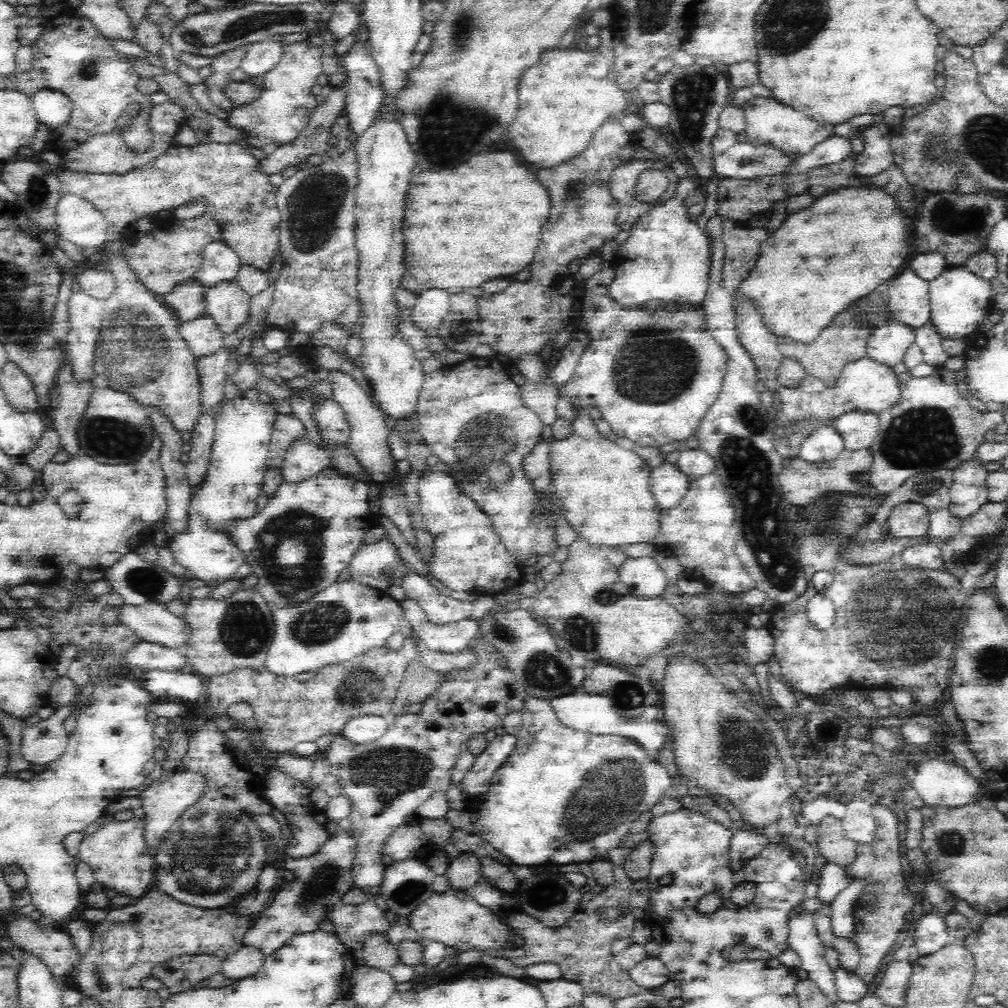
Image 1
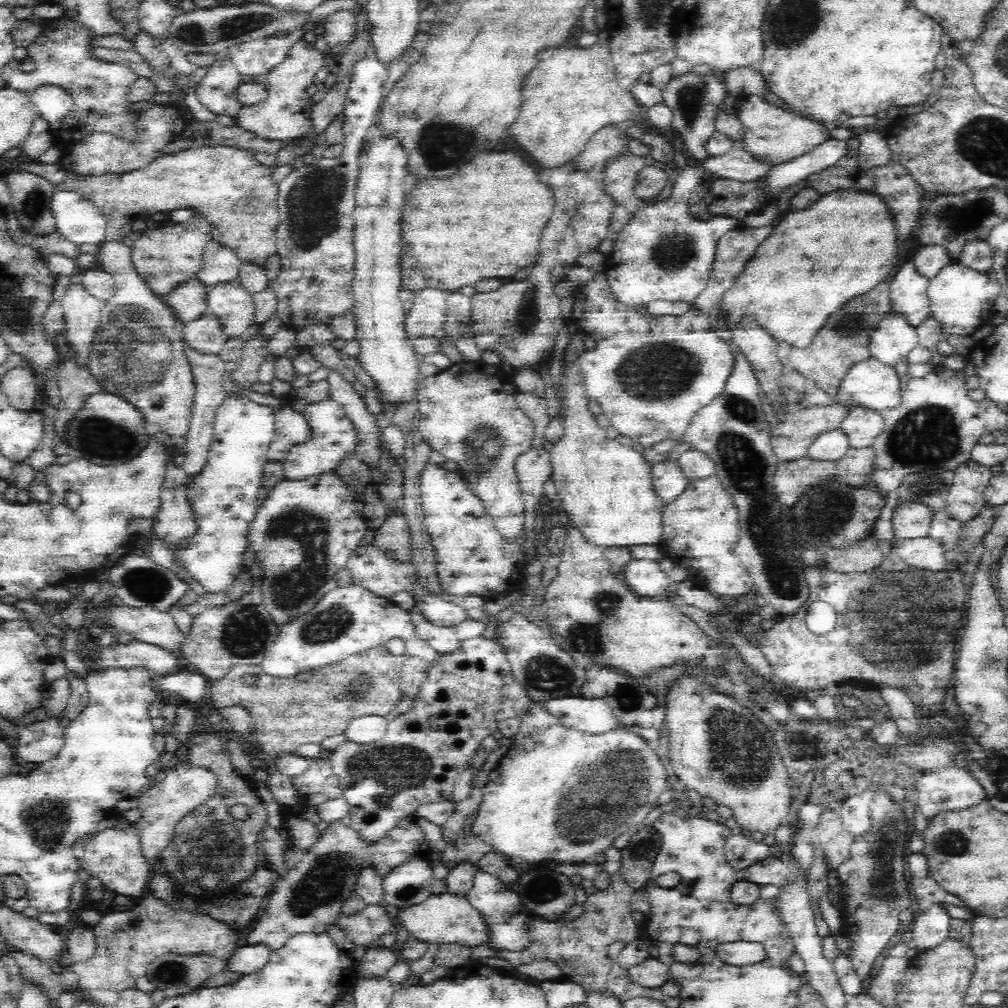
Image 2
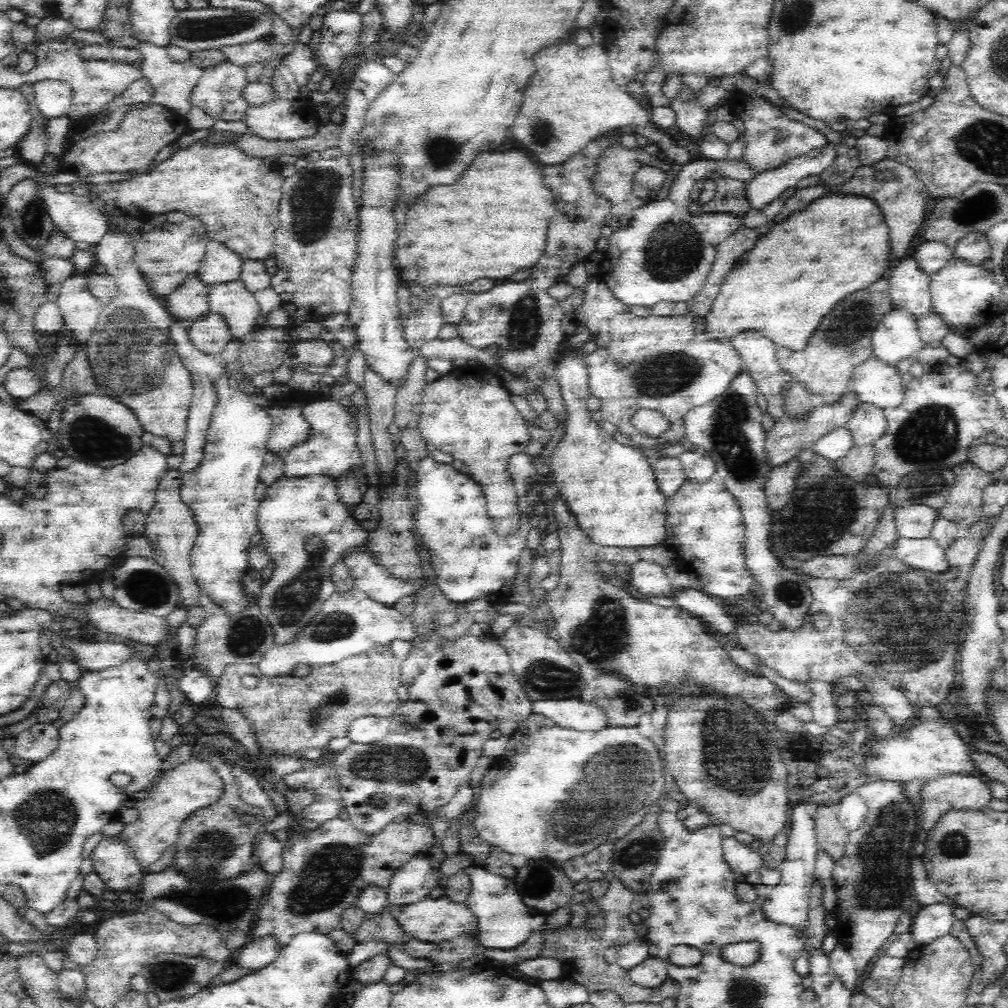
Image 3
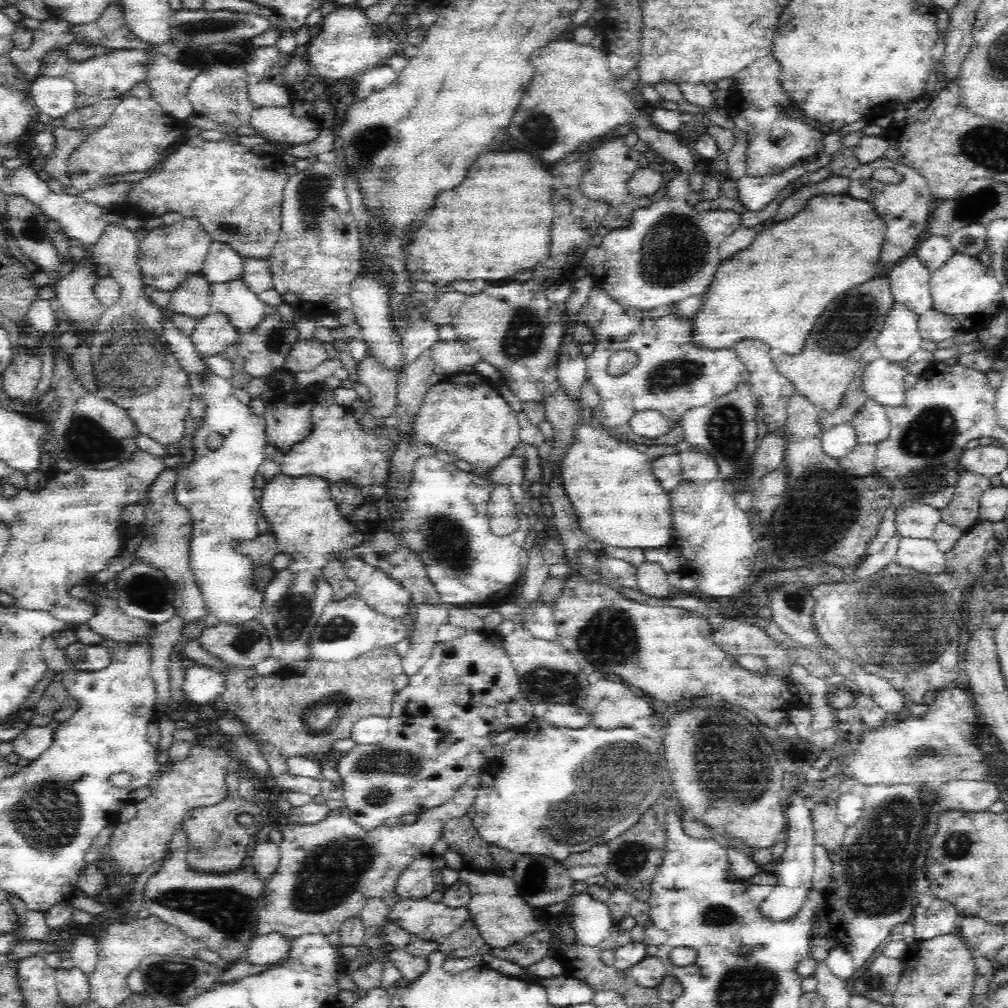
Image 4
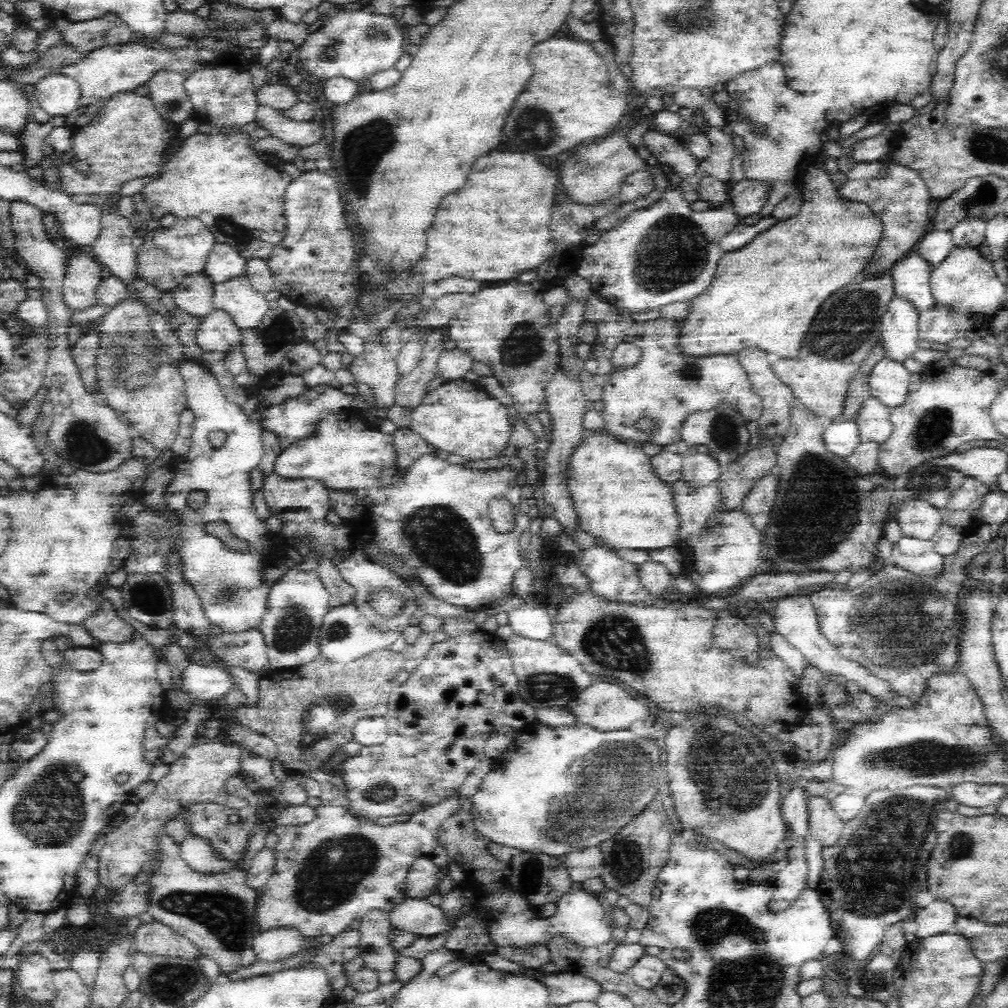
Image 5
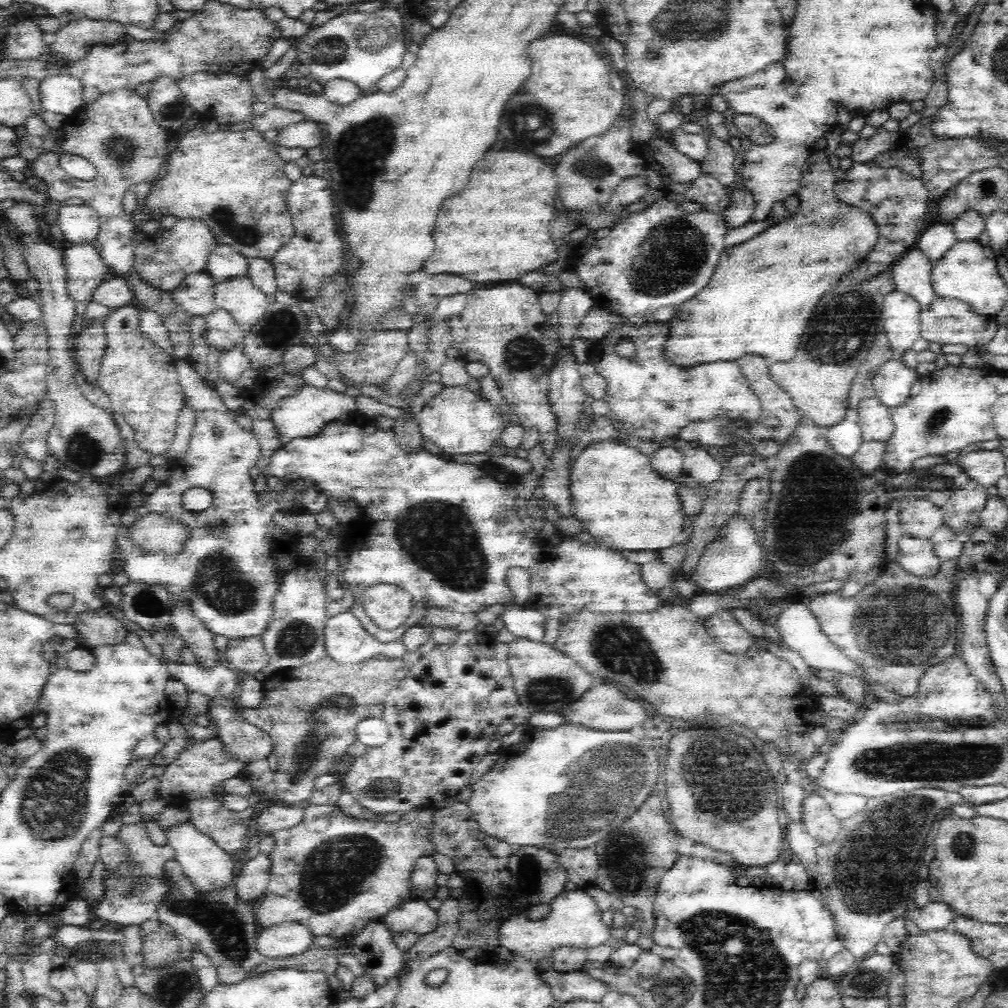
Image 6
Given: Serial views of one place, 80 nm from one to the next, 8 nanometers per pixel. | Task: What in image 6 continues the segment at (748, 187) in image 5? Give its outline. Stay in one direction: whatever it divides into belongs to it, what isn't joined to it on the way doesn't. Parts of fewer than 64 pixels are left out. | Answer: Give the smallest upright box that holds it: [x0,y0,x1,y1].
[726,185,756,230]

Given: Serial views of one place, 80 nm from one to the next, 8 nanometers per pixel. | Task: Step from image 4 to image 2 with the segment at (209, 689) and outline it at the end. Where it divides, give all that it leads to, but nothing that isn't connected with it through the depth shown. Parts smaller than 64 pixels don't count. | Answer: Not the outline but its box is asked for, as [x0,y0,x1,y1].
[151,666,210,703]

